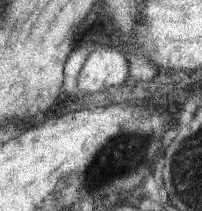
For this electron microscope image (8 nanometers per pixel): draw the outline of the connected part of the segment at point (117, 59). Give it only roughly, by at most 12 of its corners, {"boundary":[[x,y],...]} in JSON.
{"boundary":[[115,46],[96,47],[79,72],[77,93],[126,82],[130,62]]}

